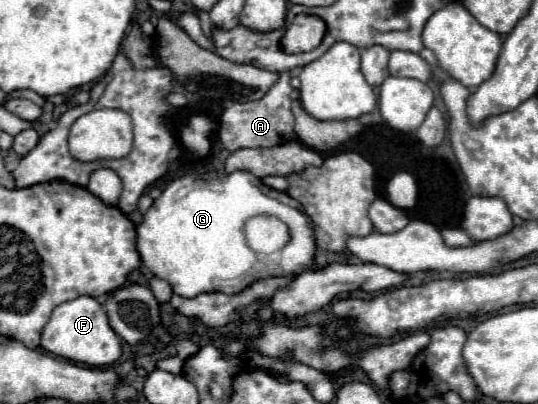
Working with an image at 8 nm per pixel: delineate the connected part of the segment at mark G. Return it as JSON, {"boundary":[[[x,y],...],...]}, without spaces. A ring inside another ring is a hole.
{"boundary":[[[236,171],[212,181],[192,179],[190,175],[172,181],[138,225],[138,251],[144,267],[168,281],[180,297],[210,291],[238,293],[262,277],[302,273],[312,263],[316,249],[310,219],[302,211],[272,199],[274,193],[256,187],[256,179],[248,171]],[[254,215],[276,215],[290,227],[292,239],[278,253],[278,261],[270,261],[270,269],[250,251],[242,233],[244,221]]]}

